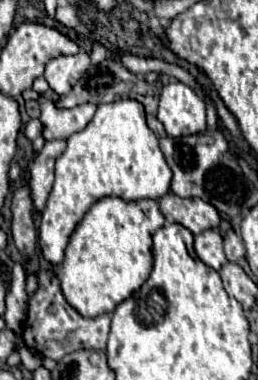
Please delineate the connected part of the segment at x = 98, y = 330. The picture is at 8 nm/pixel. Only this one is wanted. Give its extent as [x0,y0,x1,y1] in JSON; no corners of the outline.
[23,270,109,360]

